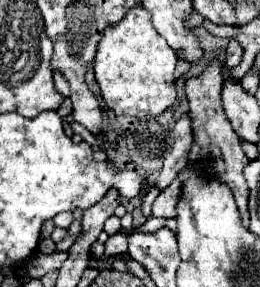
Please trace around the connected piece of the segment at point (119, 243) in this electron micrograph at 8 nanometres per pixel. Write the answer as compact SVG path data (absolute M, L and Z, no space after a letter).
M118 232L114 236L108 238L106 242L106 250L104 256L106 258L114 258L114 256L122 256L128 252L128 234L126 232Z

